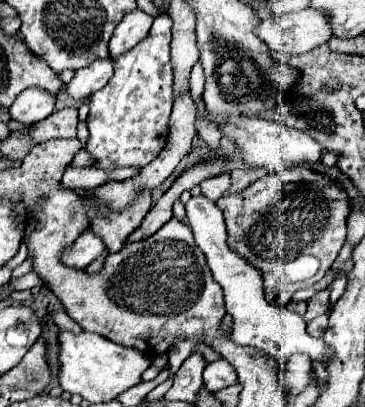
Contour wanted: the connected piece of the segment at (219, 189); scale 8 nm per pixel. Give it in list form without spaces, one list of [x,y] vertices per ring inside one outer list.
[[[220,173],[216,177],[210,177],[210,179],[204,179],[200,183],[202,187],[202,195],[212,199],[212,201],[218,201],[228,189],[230,189],[230,173]]]

